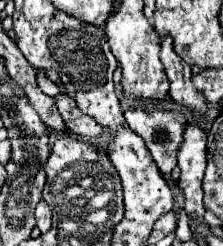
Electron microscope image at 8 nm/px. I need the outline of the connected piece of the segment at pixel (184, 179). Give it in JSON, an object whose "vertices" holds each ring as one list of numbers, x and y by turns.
{"vertices":[[189,124,185,128,183,144,179,150,179,186,183,188,185,194,185,210,187,214,197,214,197,218,203,218,203,174,207,166,207,132,197,126]]}

